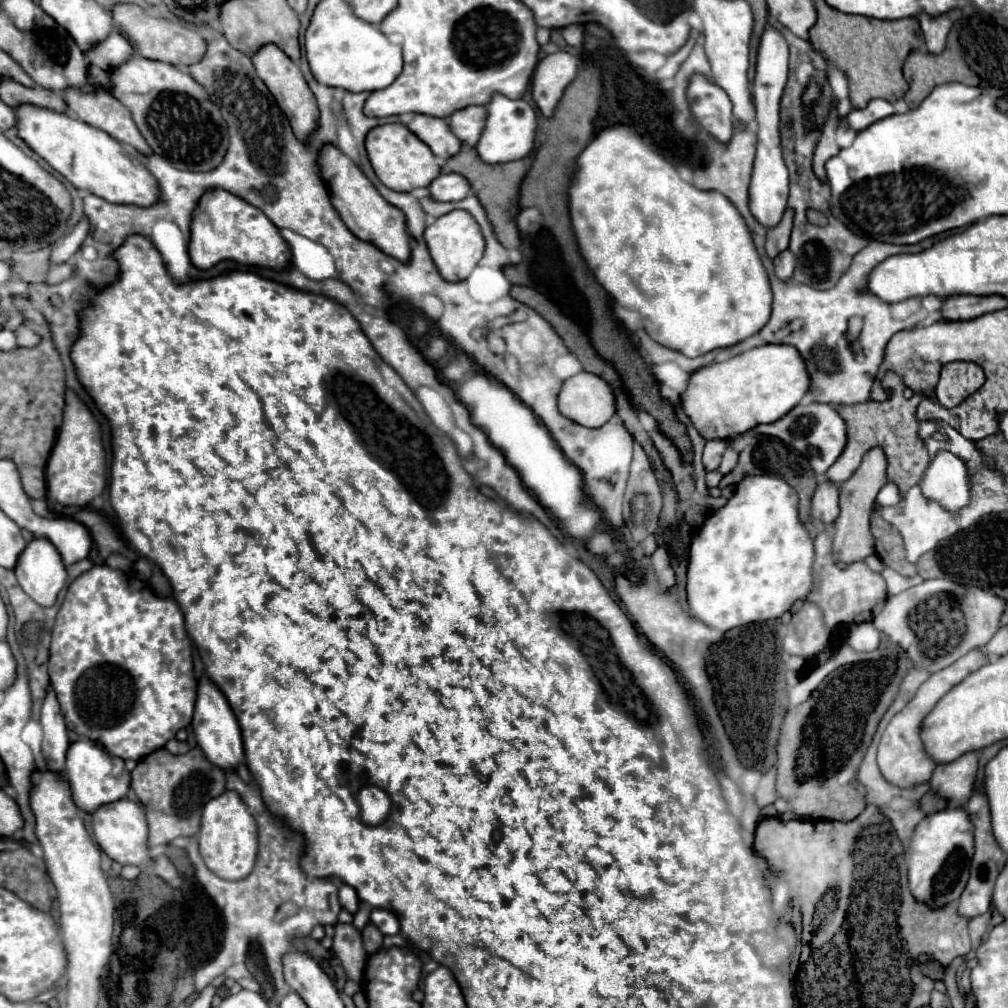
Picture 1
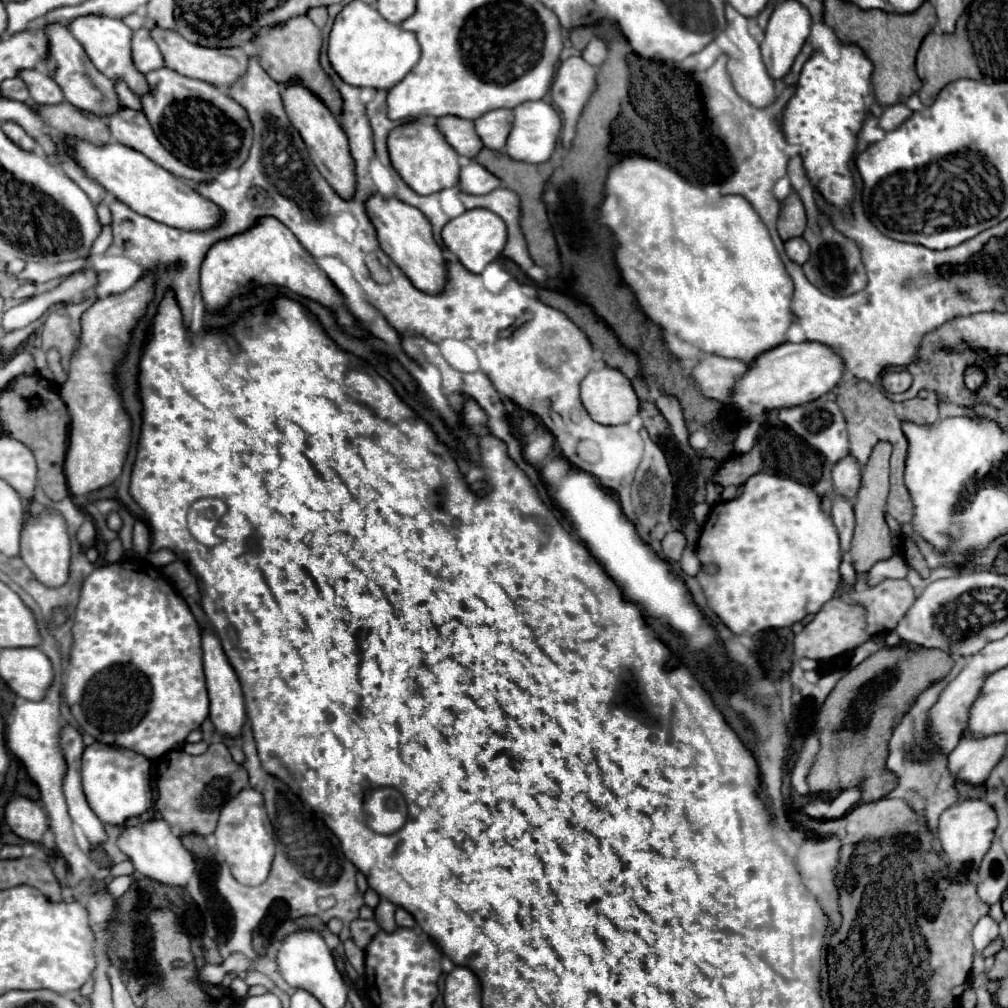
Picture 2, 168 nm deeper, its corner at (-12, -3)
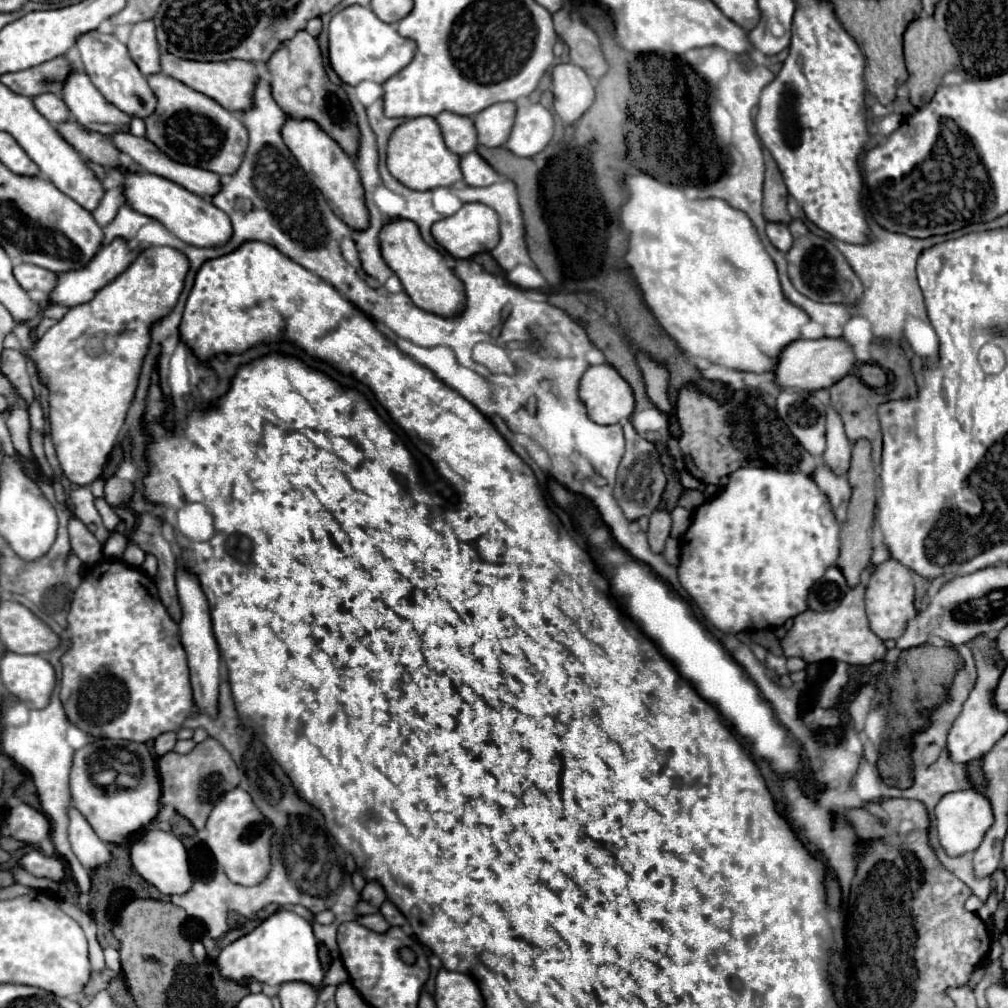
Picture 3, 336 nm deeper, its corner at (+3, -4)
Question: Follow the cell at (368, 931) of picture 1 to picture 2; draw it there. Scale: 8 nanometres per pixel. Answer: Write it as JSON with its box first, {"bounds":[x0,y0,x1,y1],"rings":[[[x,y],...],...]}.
{"bounds":[374,901,396,933],"rings":[[[380,901],[380,905],[376,907],[374,911],[374,921],[378,923],[378,927],[386,933],[392,933],[396,929],[396,923],[394,923],[394,905],[390,901]]]}

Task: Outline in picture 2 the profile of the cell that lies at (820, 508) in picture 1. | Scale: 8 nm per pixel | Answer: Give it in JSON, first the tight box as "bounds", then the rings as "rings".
{"bounds":[832,455,860,499],"rings":[[[852,455],[844,457],[844,461],[838,461],[832,469],[832,481],[834,481],[834,493],[842,495],[846,499],[854,499],[860,489],[860,465],[852,461]]]}

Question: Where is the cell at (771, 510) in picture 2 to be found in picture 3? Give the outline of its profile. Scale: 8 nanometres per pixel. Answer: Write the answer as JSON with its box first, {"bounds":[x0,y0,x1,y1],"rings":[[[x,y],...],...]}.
{"bounds":[677,466,841,634],"rings":[[[745,466],[745,468],[739,468],[733,474],[729,474],[729,482],[727,482],[727,486],[723,488],[721,494],[717,494],[713,500],[709,500],[703,506],[697,508],[697,512],[693,516],[693,524],[683,534],[683,538],[681,538],[681,560],[679,560],[679,566],[677,566],[679,568],[679,582],[687,590],[691,600],[699,606],[703,616],[715,628],[719,628],[725,634],[737,634],[741,630],[777,628],[777,626],[785,624],[789,618],[795,618],[797,614],[807,610],[805,598],[809,594],[809,588],[813,586],[813,582],[817,582],[817,578],[821,578],[821,574],[825,574],[825,570],[829,566],[833,566],[837,562],[837,556],[839,556],[839,528],[841,526],[839,526],[839,522],[833,514],[829,498],[821,492],[821,488],[815,484],[815,480],[809,474],[785,472],[785,470],[777,470],[776,467]]]}

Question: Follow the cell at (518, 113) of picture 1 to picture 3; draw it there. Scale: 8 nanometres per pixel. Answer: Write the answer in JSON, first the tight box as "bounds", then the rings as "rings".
{"bounds":[505,104,555,158],"rings":[[[523,104],[517,110],[515,124],[505,148],[517,156],[531,158],[539,154],[555,134],[555,118],[541,104]]]}

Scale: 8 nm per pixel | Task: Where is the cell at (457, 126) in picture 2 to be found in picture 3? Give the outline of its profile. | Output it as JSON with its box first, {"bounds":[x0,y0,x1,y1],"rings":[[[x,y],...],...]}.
{"bounds":[435,112,477,156],"rings":[[[441,112],[435,120],[439,122],[445,144],[451,152],[463,156],[477,148],[477,130],[473,118],[459,116],[453,112]]]}

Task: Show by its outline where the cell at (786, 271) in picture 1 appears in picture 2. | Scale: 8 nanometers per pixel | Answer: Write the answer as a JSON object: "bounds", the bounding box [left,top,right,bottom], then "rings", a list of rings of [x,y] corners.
{"bounds":[784,237,810,265],"rings":[[[794,237],[794,239],[788,239],[784,243],[786,247],[786,255],[790,261],[798,263],[798,265],[804,265],[810,257],[810,249],[808,249],[808,243],[802,239],[802,237]]]}

